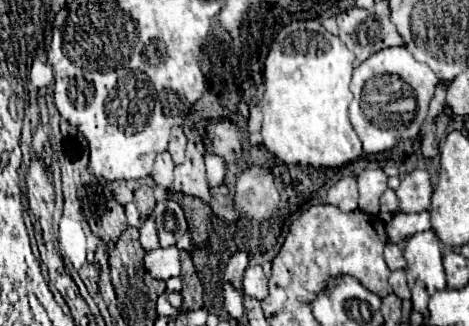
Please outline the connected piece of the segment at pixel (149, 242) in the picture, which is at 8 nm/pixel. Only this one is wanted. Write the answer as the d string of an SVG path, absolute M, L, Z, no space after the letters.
M150 215L150 217L142 223L142 227L140 227L140 241L142 241L142 247L144 247L146 251L160 247L160 245L158 245L158 235L156 235L156 225L154 225L152 215Z

